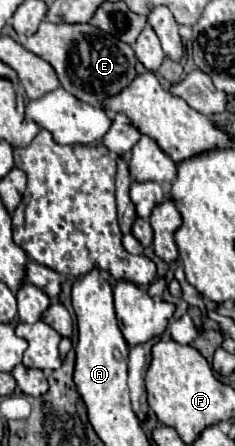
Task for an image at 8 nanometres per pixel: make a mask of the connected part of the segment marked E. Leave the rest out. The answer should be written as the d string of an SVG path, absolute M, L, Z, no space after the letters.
M43 21L39 31L23 43L23 47L37 57L45 59L57 73L61 87L75 95L79 101L93 107L103 107L105 99L121 93L133 79L135 71L135 51L121 39L101 31L91 23L49 23Z

